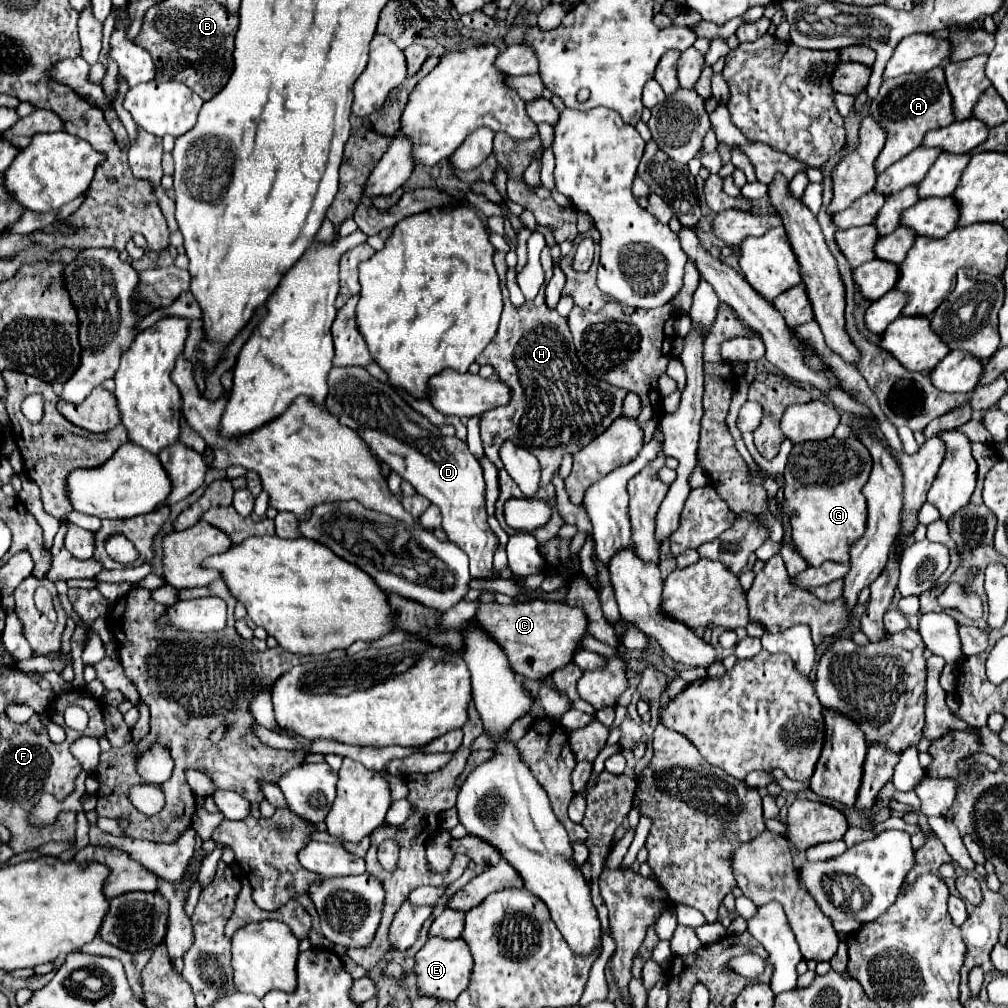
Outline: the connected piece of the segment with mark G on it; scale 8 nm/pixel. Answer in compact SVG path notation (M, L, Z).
M850 435L844 441L830 437L826 441L806 441L792 447L784 471L784 481L786 481L784 511L786 515L790 515L794 543L798 545L798 551L802 553L808 565L820 567L824 561L836 561L836 563L850 561L848 551L852 543L860 539L866 531L868 509L866 509L866 497L862 495L862 487L866 485L870 471L872 471L872 457L856 435Z

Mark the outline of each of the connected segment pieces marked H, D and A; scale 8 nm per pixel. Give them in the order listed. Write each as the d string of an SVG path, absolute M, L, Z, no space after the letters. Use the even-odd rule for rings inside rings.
M494 253L494 265L502 281L501 290L504 307L498 333L494 341L484 349L484 353L476 359L478 365L492 365L502 383L508 383L512 391L512 401L504 407L496 407L486 411L480 421L480 435L486 457L500 471L500 497L496 503L496 517L502 529L508 535L516 531L504 521L504 503L512 497L522 497L518 485L508 477L498 449L506 439L520 443L530 449L542 465L542 479L538 499L550 501L556 497L552 485L552 473L560 467L564 453L578 453L584 445L588 445L594 437L608 429L608 425L620 417L622 401L626 397L624 389L610 387L586 373L582 363L578 363L576 349L572 343L572 335L568 329L568 321L552 311L544 303L544 287L538 297L530 303L524 303L520 309L512 307L506 289L506 263L504 253Z
M332 367L328 375L328 387L330 393L326 397L326 409L336 415L342 425L354 429L380 461L384 461L402 479L412 483L416 493L428 497L440 507L444 517L442 529L448 535L448 541L456 543L470 557L470 575L474 579L494 579L492 557L498 549L498 537L486 523L486 483L482 477L482 467L478 459L468 451L468 445L456 437L444 437L436 425L432 425L424 415L414 411L390 385L380 383L362 367Z
M934 67L924 73L908 73L894 79L882 81L880 93L876 99L868 101L868 115L878 121L886 131L886 145L876 157L876 173L882 173L892 163L920 147L924 135L936 127L944 127L954 121L952 97L946 87L942 67Z

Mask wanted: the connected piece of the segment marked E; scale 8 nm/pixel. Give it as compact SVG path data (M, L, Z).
M432 937L426 941L426 945L416 953L416 963L412 967L412 973L416 975L416 987L422 997L434 997L444 1001L454 1001L464 987L468 987L468 979L472 975L472 955L468 951L468 945L462 939L446 941L440 937Z

